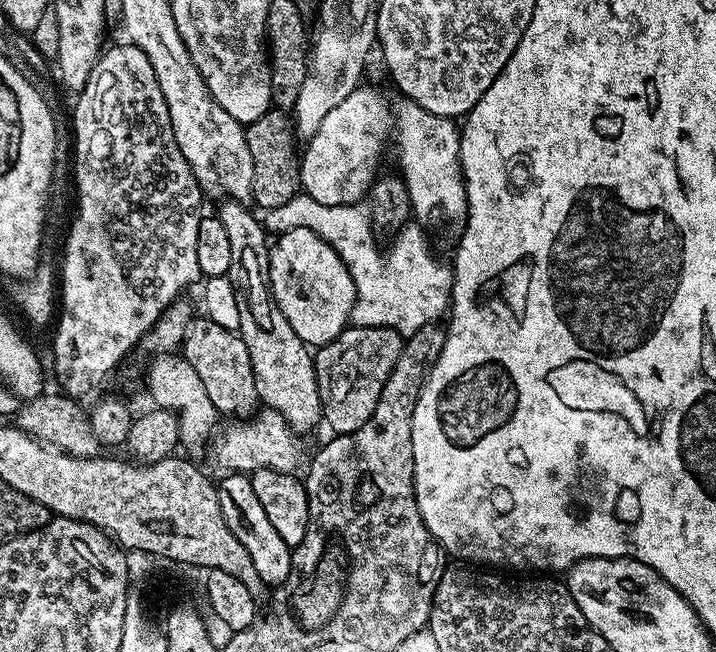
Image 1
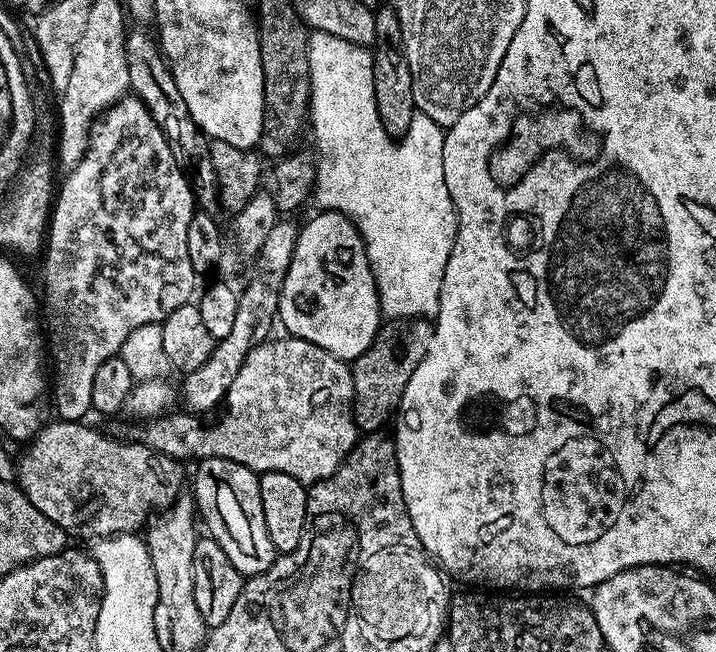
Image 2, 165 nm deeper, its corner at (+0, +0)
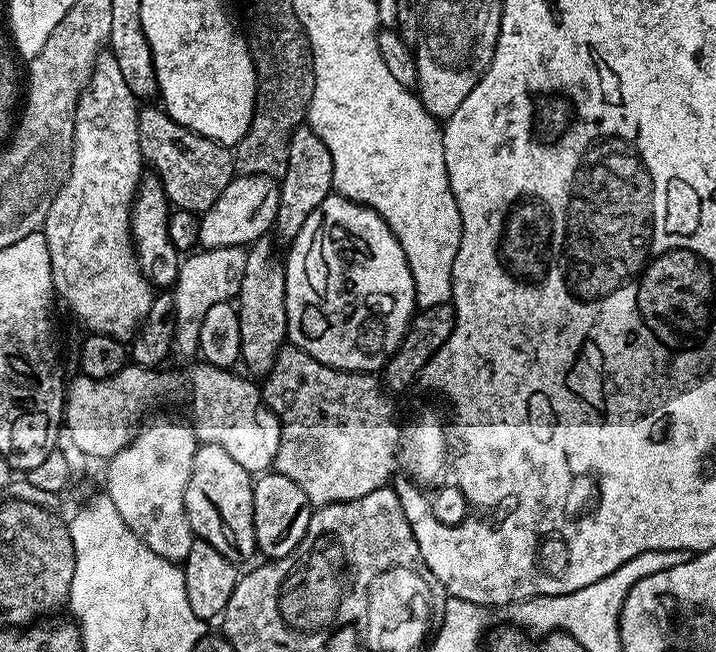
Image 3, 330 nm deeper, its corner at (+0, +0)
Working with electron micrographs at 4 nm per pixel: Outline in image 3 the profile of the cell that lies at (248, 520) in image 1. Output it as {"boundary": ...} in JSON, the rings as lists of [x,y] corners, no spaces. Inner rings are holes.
{"boundary":[[[200,444],[194,454],[194,470],[186,486],[186,514],[193,533],[210,542],[227,560],[241,562],[257,555],[254,534],[253,473],[242,470],[222,446]]]}

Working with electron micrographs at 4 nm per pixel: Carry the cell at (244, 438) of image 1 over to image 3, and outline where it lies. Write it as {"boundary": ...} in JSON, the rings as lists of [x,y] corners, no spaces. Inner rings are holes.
{"boundary":[[[285,346],[276,356],[276,365],[269,370],[267,376],[263,377],[262,395],[264,403],[280,419],[280,445],[274,465],[275,471],[281,472],[286,478],[290,478],[290,482],[297,484],[306,494],[309,504],[319,506],[334,502],[350,502],[354,498],[362,498],[362,494],[370,494],[370,490],[385,487],[393,479],[392,468],[394,472],[398,464],[398,424],[396,428],[396,416],[392,413],[391,402],[388,401],[389,393],[385,391],[381,381],[375,375],[366,372],[342,372],[338,368],[331,368],[318,362],[301,348]]]}

